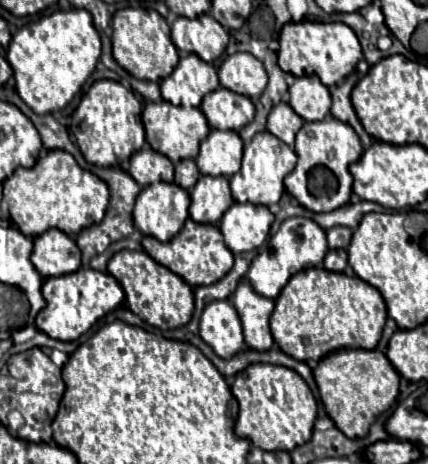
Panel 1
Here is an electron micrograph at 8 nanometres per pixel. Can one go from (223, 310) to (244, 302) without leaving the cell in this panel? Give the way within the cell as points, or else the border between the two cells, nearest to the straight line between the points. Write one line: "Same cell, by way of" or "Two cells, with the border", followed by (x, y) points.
Two cells, with the border (231, 300), (232, 305), (234, 305), (234, 307), (236, 308), (236, 313), (238, 313), (238, 315), (240, 316), (246, 347)

